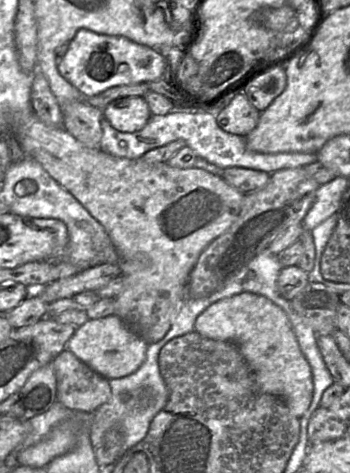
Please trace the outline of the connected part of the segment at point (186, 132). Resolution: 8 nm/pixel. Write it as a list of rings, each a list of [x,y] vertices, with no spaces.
[[[176,108],[165,115],[152,115],[146,125],[136,132],[121,132],[114,129],[102,117],[100,149],[120,158],[138,159],[151,149],[164,146],[175,140],[183,140],[197,156],[219,168],[243,167],[267,173],[277,170],[303,167],[316,161],[316,152],[259,153],[247,148],[244,136],[228,133],[221,129],[215,114],[206,109]]]

